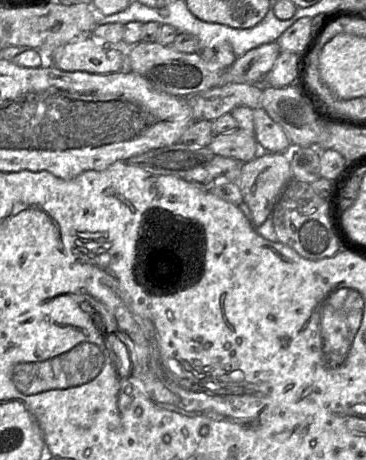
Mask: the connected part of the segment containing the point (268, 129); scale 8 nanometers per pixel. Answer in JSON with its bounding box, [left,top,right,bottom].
[253,108,291,153]

